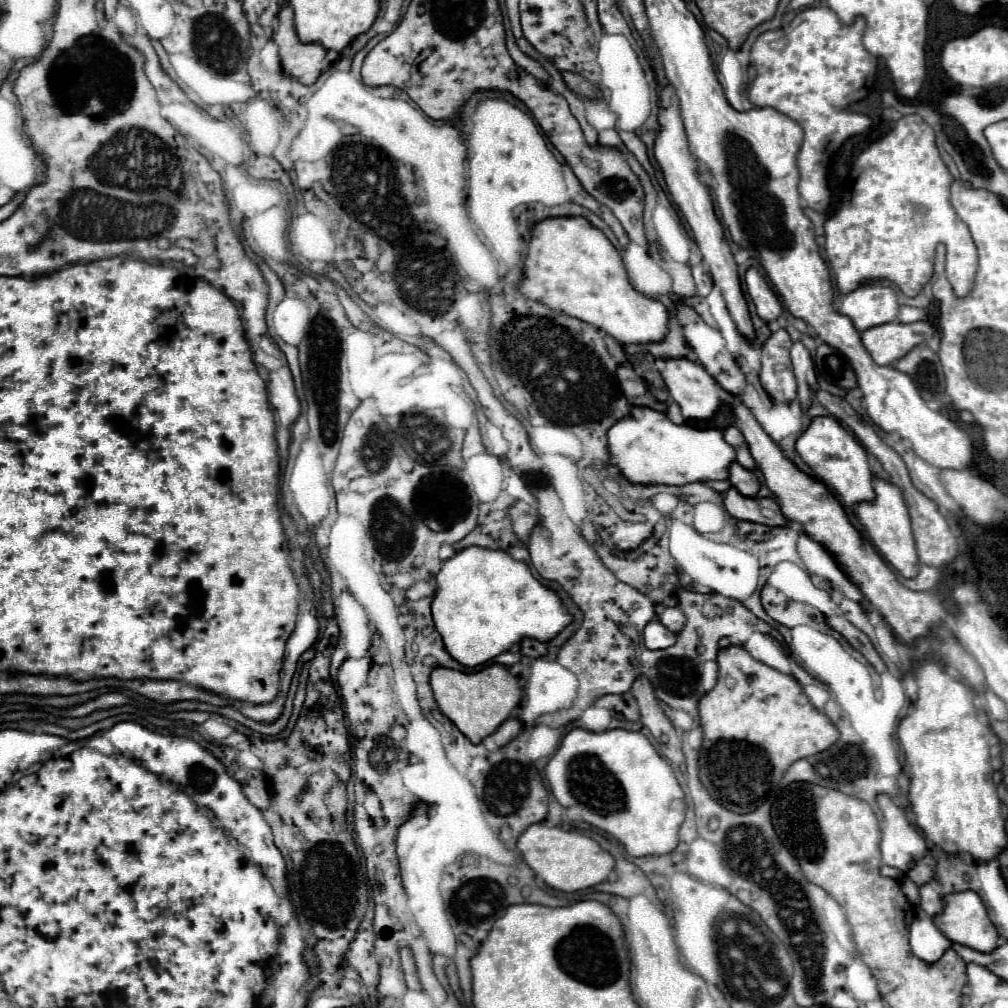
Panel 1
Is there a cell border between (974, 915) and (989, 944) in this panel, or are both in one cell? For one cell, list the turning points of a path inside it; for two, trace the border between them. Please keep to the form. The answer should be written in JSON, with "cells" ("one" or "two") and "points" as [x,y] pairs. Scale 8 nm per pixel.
{"cells":"one","points":[[974,933]]}

